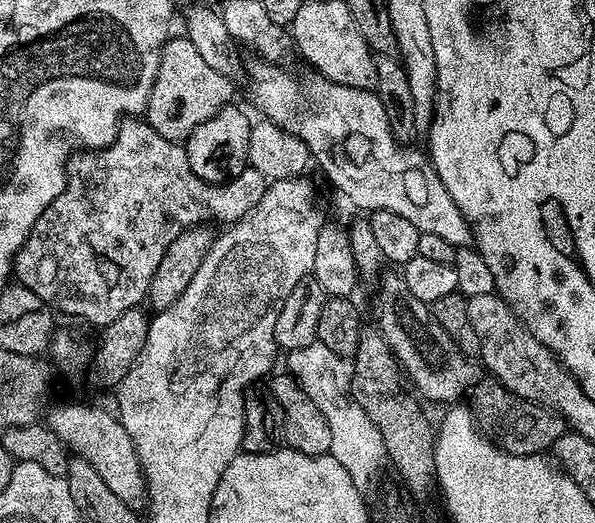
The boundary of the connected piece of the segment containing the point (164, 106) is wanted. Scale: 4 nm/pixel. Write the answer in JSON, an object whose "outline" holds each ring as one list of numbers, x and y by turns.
{"outline":[[186,37,175,38,168,38,161,49,161,61,153,89,149,93,145,121,157,129,161,137,174,143,183,143,193,133,193,129,201,125,201,121,209,121,209,117,232,102,232,80,217,73,217,69,209,69,209,64,202,59,201,53,197,53,193,41]]}

